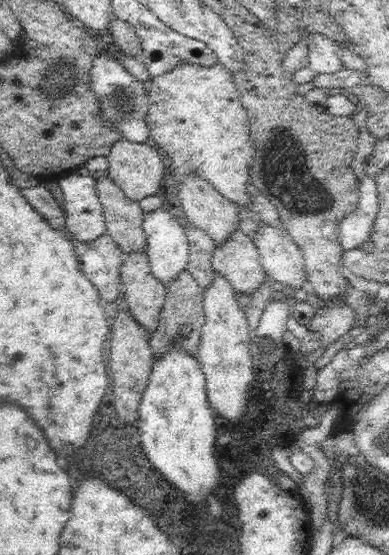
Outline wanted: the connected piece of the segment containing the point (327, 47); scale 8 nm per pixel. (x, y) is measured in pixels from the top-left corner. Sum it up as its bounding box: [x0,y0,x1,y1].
[298,28,344,75]

